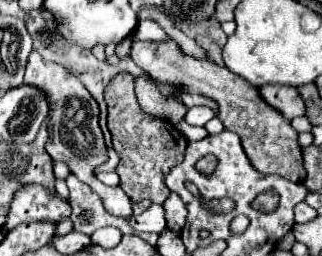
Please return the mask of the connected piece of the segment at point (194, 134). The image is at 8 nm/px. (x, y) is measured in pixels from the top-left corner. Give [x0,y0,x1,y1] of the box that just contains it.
[176,120,208,141]

